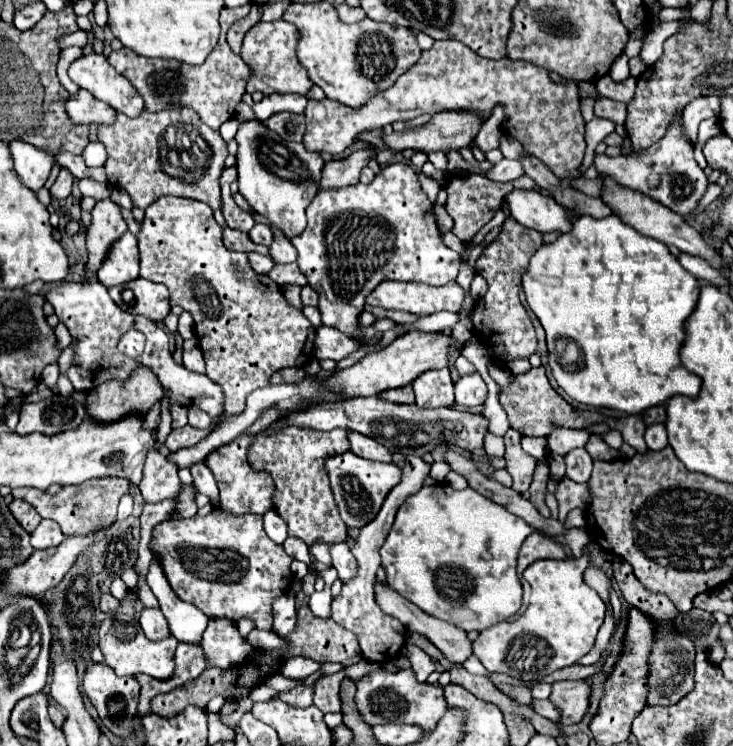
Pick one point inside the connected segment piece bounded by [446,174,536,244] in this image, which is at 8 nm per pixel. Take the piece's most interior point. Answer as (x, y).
(473, 200)

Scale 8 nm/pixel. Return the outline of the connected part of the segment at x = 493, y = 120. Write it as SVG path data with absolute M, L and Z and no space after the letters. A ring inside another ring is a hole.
M498 104L496 108L492 108L490 118L484 122L482 130L474 138L474 144L482 148L482 152L498 148L498 140L502 136L502 122L504 122L504 108Z

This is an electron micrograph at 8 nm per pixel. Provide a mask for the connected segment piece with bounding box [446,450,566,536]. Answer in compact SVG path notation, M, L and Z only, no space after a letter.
M448 450L448 452L446 452L446 462L450 464L452 470L460 472L460 474L468 480L470 488L474 488L476 492L480 492L482 496L488 496L488 498L494 500L496 504L502 504L502 506L508 508L512 514L516 514L516 516L520 516L522 520L526 520L532 528L544 530L544 532L548 532L550 536L562 536L562 534L566 532L566 528L564 528L562 522L558 522L558 520L554 520L554 518L544 518L544 516L540 516L538 510L532 506L530 500L522 498L522 496L520 496L518 492L514 492L512 488L506 488L506 486L502 486L500 482L490 480L488 476L484 476L484 474L472 464L472 460L470 460L468 456L462 456L462 454L454 452L454 450Z

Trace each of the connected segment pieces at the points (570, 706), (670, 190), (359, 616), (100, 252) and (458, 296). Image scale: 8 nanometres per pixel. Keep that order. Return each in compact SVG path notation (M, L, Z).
M560 680L552 684L550 702L560 710L560 724L576 724L582 720L588 708L590 686L586 682Z
M680 110L674 112L662 140L652 144L644 152L630 152L616 158L610 158L606 154L594 154L594 166L600 176L608 176L626 188L642 192L654 198L656 202L672 208L674 212L680 212L682 216L688 216L688 212L696 208L698 200L702 198L708 186L708 178L704 170L694 160L692 142L686 136Z
M360 572L354 580L342 586L340 596L332 600L332 620L356 634L362 658L370 662L384 664L394 660L394 656L402 650L406 640L406 628L402 626L402 622L394 620L392 616L386 616L374 602L374 576L368 572Z
M112 198L96 202L96 206L92 208L92 224L86 234L88 270L98 270L98 264L102 262L102 256L106 256L106 248L110 248L110 242L118 240L118 236L122 236L126 230L128 224L122 218L122 208Z
M382 280L370 296L366 296L366 304L380 306L388 310L406 310L420 316L428 316L438 310L458 312L464 300L464 290L456 282L448 282L444 286L430 286L420 282L398 282L398 280Z

